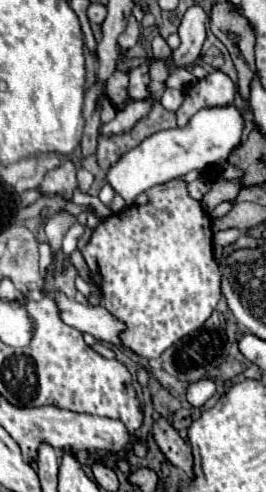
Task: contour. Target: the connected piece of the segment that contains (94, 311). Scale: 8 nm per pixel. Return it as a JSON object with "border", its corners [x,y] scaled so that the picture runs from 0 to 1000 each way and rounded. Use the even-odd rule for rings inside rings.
{"border":[[[154,583],[154,596],[207,612],[222,644],[244,661],[335,677],[365,693],[387,693],[402,701],[447,701],[447,677],[470,669],[470,661],[417,644],[417,636],[387,620],[305,620],[199,583]]]}

